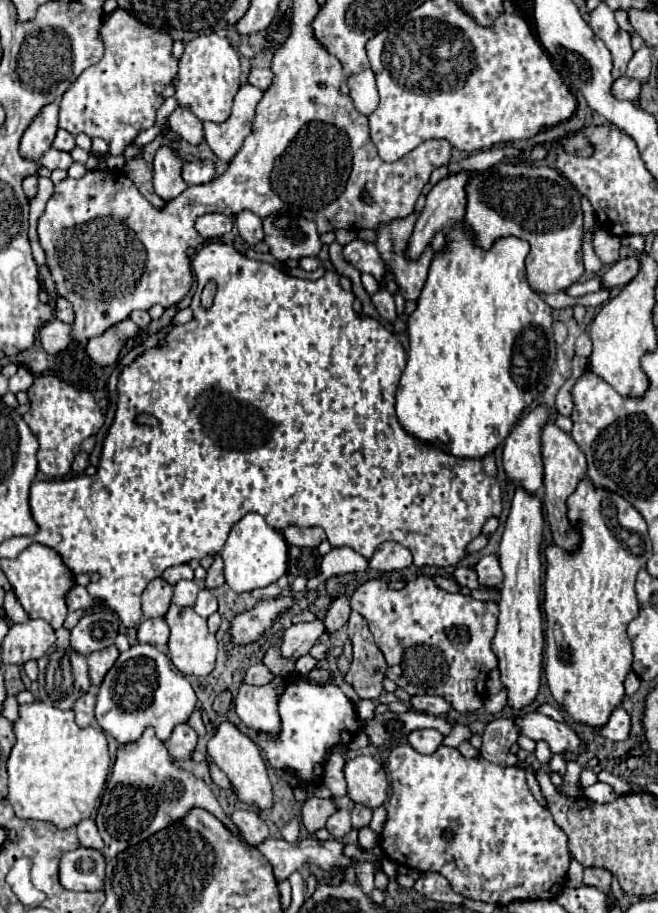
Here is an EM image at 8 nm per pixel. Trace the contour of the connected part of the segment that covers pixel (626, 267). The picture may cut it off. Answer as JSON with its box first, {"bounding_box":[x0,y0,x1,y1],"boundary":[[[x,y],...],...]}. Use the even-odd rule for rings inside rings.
{"bounding_box":[603,255,641,289],"boundary":[[[641,255],[621,259],[603,275],[603,287],[611,289],[617,285],[627,285],[631,279],[637,277],[639,269],[641,269]]]}

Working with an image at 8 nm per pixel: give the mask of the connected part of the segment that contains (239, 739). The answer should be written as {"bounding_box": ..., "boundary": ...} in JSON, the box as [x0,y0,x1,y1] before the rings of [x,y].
{"bounding_box":[207,723,273,809],"boundary":[[[221,723],[217,733],[207,745],[211,761],[229,777],[231,787],[241,803],[253,805],[257,809],[271,809],[273,807],[273,785],[267,775],[265,761],[261,757],[261,749],[253,743],[253,739],[245,733],[241,733],[233,723]]]}

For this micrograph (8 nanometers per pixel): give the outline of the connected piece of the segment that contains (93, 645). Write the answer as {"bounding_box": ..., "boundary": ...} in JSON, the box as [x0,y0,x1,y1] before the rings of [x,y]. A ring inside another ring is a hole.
{"bounding_box":[71,611,119,655],"boundary":[[[93,611],[83,617],[71,631],[71,645],[79,655],[91,655],[113,645],[119,633],[119,619],[111,611]]]}

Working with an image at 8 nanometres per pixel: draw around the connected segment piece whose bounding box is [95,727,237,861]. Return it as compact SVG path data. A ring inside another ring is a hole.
M147 727L137 741L125 743L117 749L117 759L103 793L101 807L95 817L99 835L105 841L103 847L105 859L109 861L117 853L121 853L129 845L129 839L133 835L135 841L137 839L143 841L149 835L167 827L169 823L183 819L185 813L193 807L203 807L211 811L219 821L225 823L225 827L231 833L237 833L233 823L229 823L229 817L219 807L211 789L205 783L201 783L191 771L177 767L165 743L157 739L153 727Z

